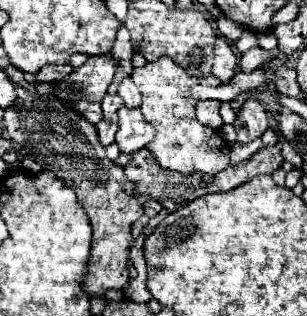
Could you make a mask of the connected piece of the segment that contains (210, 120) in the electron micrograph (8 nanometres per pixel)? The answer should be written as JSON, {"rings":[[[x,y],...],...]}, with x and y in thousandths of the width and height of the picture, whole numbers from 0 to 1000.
{"rings":[[[648,320],[642,326],[642,377],[687,402],[687,408],[713,408],[726,396],[726,377],[713,364],[713,320]]]}

